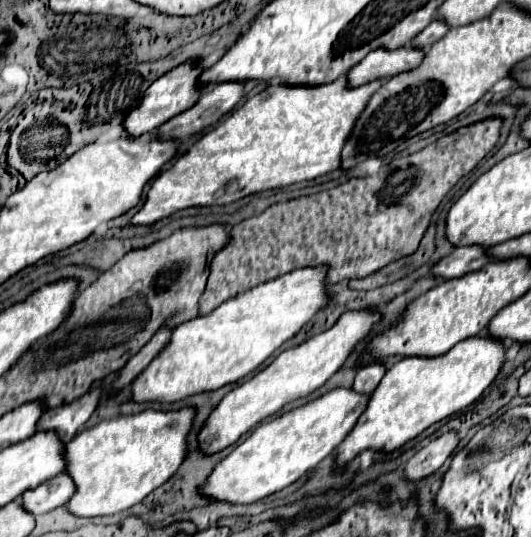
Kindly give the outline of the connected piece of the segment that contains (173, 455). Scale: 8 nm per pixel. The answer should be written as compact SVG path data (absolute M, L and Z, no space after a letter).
M183 408L177 412L157 412L157 410L145 410L133 416L119 416L107 422L101 422L97 426L91 426L83 432L79 432L71 442L65 444L65 472L73 478L75 494L65 504L69 514L77 518L95 518L95 516L109 516L123 512L137 502L141 502L149 492L159 488L163 482L167 482L177 468L183 464L183 458L187 454L187 434L193 424L193 408Z

